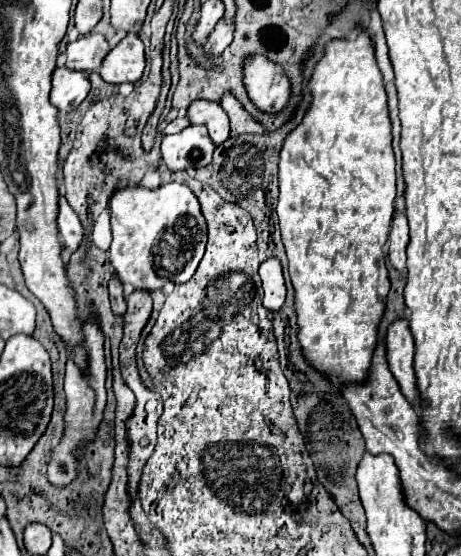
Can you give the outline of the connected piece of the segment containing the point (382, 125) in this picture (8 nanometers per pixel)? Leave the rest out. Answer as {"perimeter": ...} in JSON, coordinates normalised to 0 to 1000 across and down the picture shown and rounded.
{"perimeter":[[[774,45],[774,67],[770,70],[718,70],[705,81],[705,99],[683,117],[670,160],[675,160],[675,189],[653,214],[653,221],[623,243],[610,286],[605,286],[605,365],[601,365],[601,387],[605,387],[605,408],[614,423],[614,441],[627,466],[627,495],[631,509],[640,516],[640,559],[644,559],[644,581],[649,581],[649,617],[657,628],[657,638],[666,649],[692,664],[705,667],[714,678],[735,678],[740,689],[761,685],[787,685],[792,671],[805,656],[805,638],[818,617],[818,585],[826,577],[831,556],[835,556],[835,534],[844,523],[844,495],[835,480],[835,459],[831,441],[844,426],[844,405],[852,390],[852,362],[857,362],[857,279],[852,279],[852,239],[848,239],[848,214],[844,214],[844,189],[839,189],[839,164],[831,149],[831,131],[818,121],[813,106],[813,85],[805,74],[805,63]]]}

